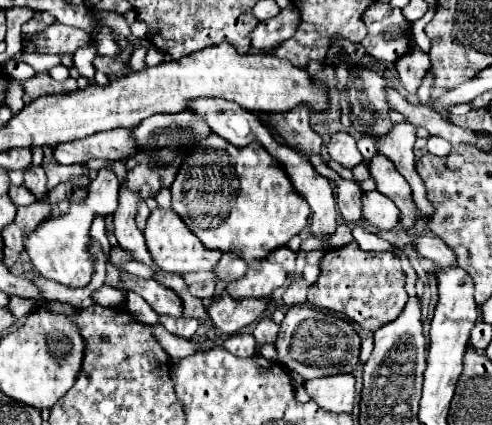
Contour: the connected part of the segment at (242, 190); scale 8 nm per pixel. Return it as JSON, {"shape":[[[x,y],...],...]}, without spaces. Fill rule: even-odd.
{"shape":[[[211,134],[205,140],[199,140],[195,146],[187,150],[187,158],[183,160],[173,184],[173,210],[181,216],[181,220],[189,226],[189,230],[211,250],[233,252],[241,256],[249,266],[259,268],[261,260],[279,246],[285,246],[295,234],[299,234],[309,220],[309,204],[293,192],[293,184],[289,184],[289,176],[285,170],[261,144],[253,142],[243,148],[237,148],[223,140],[217,134]]]}

